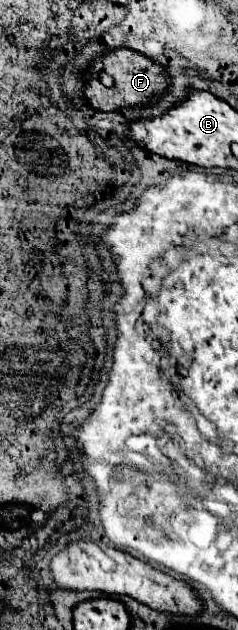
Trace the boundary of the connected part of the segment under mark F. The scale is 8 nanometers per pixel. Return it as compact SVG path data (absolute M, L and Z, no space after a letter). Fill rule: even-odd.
M118 48L102 58L96 58L96 62L90 68L90 76L86 78L86 100L94 110L120 110L120 108L134 108L134 106L148 106L154 104L166 90L170 88L170 78L162 64L150 60L144 54L138 54L128 48ZM108 74L114 78L114 86L104 86L102 76Z

